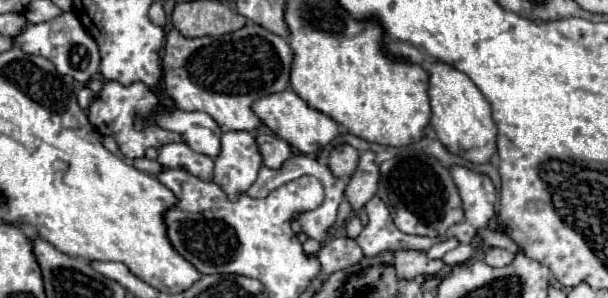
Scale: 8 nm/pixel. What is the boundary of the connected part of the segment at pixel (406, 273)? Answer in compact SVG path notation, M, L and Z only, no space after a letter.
M402 249L394 253L394 267L396 275L402 279L414 279L416 275L438 275L444 269L442 259L428 259L424 251Z

